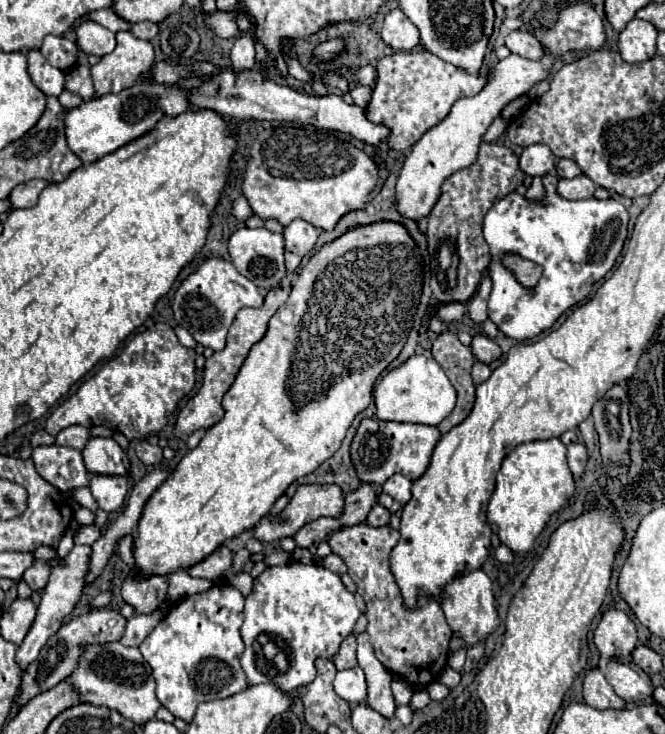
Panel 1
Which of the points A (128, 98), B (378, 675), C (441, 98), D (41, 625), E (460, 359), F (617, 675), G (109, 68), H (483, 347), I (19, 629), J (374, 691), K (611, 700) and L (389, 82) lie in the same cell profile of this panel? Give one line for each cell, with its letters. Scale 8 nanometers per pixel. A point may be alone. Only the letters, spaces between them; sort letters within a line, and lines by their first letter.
A
B J
C L
D
E
F
G
H
I
K

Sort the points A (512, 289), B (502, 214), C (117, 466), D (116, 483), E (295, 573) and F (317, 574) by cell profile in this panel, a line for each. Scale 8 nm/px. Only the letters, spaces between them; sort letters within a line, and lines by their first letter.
A B
C
D
E F

